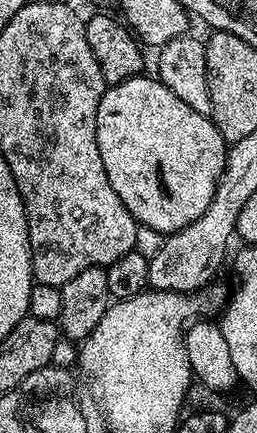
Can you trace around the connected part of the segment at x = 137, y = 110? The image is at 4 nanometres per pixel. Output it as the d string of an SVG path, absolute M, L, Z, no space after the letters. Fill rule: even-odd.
M137 76L125 82L119 82L116 86L108 86L98 104L96 135L98 136L98 152L102 152L102 164L106 164L106 176L110 176L110 184L114 184L114 192L118 192L118 200L122 200L122 204L126 204L126 208L136 217L136 221L141 227L149 226L150 229L157 230L160 236L167 236L186 228L186 224L194 224L194 220L198 220L202 216L202 212L206 212L206 208L210 208L210 200L214 200L214 192L218 188L220 177L224 171L226 157L224 137L220 135L209 115L194 112L194 108L188 107L183 100L178 100L178 96L174 96L174 92L170 92L170 88L163 86L159 78Z

